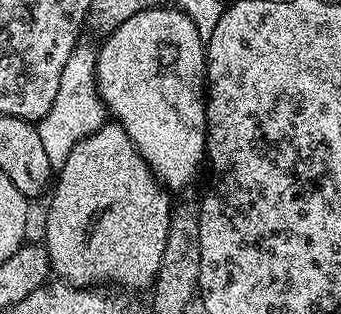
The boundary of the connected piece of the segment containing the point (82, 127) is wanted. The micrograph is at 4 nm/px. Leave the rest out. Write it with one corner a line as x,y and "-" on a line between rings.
81,48
72,50
65,68
62,69
61,83
58,85
57,96
50,106
46,116
38,122
38,135
45,154
52,167
63,166
68,159
69,152
83,138
87,138
93,131
98,130
106,121
107,113
103,103
98,98
95,88
94,67
95,60
86,56

